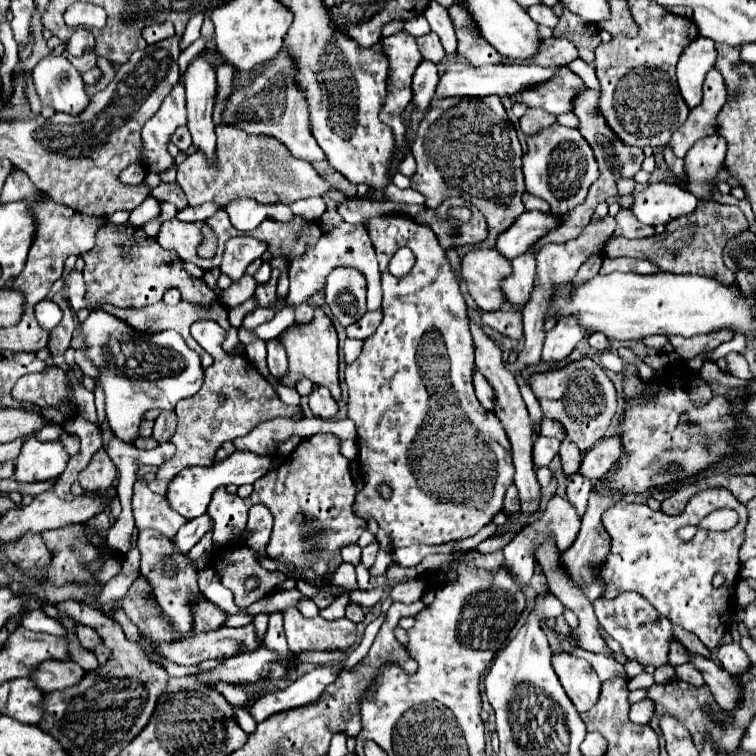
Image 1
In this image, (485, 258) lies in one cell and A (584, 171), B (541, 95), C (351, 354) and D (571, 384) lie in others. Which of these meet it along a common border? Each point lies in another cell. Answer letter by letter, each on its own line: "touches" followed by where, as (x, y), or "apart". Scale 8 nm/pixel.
A: apart
B: apart
C: apart
D: apart

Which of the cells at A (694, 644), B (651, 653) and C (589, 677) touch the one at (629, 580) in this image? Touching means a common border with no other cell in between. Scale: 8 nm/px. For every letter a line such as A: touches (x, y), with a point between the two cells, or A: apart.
A: touches (693, 633)
B: touches (644, 598)
C: apart

